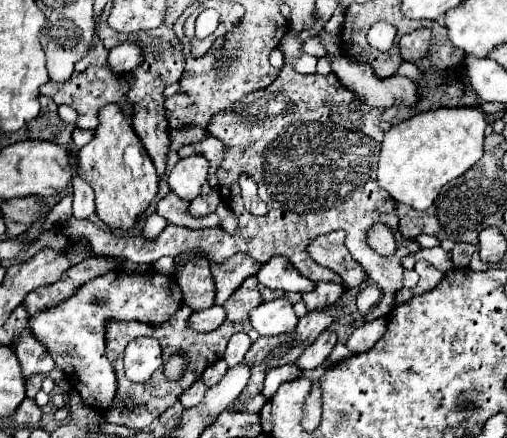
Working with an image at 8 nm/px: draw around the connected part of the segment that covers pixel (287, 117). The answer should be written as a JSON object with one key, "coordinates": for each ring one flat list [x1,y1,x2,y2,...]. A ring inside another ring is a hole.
{"coordinates":[[289,29,285,33,285,37,280,40,279,49,285,58,285,64,279,73,279,77,273,81,273,85,269,85,267,89,255,91,251,95,247,95,243,101,237,103,237,107,229,109,229,111,221,111,217,113,211,123,207,125,209,135,221,139,225,143,225,159,217,171,219,177,219,193,221,193,221,201,237,215,239,219,239,231,237,235,227,235,221,227,215,229,189,229,189,227,177,227,177,225,169,225,165,227,165,231,155,239,155,241,145,241,137,235,115,235,111,229,101,229,97,227,97,223,91,221,79,221,75,217,71,217,65,223,65,235,73,241,79,239,89,239,89,245,93,247,95,253,101,255,113,255,113,257,125,257,133,263,153,263,157,261,161,255,167,257,177,257,183,251,203,251,209,259,213,259,215,263,221,263,229,257,233,257,235,253,243,251,247,255,251,255,253,259,257,259,259,263,267,263,271,257,275,255,283,255,287,257,301,275,305,275,311,281,335,281,341,283,339,275,335,275,333,271,329,271,327,267,317,265,315,261,309,259,305,247,307,243,311,243,317,235,329,233,329,231,337,231,343,229,346,233,346,246,355,259,367,269,367,275,381,287,382,298,378,304,371,308,365,315,366,322,373,321,380,317,386,317,393,309,395,294,403,287,403,265,401,259,405,255,409,255,409,251,405,249,405,241,399,231,397,231,397,215,393,215,393,207,395,201,393,197,377,187,377,177,375,177,375,169,377,169,377,161,379,161,379,145,383,141,385,131,388,131,392,125,399,123,398,119,405,119,409,115,414,115,414,111,425,111,425,109,439,109,439,107,457,107,457,105,473,105,477,103,477,93,471,89,471,83,467,83,467,61,463,59,461,67,465,65,465,81,459,79,457,71,459,67,451,67,451,69,437,69,431,67,425,73,437,73,437,75,445,75,445,83,439,87,421,87,419,85,419,99,415,103,415,107,388,107,377,108,369,107,367,103,363,103,361,99,357,99,357,95,353,95,353,91,349,91,347,87,343,87,343,83,337,79,335,73,331,75,301,75,293,68,292,62,295,58,302,55,301,41,297,39,297,31],[241,173,249,173,255,183,259,185,261,191,261,199,267,203,269,213,265,217,255,217,249,211,245,211,243,207,243,199,239,193,239,175],[377,223,385,223,397,239,397,251,391,257,383,257,377,255,367,243,365,243,365,235,367,231,377,225]]}

